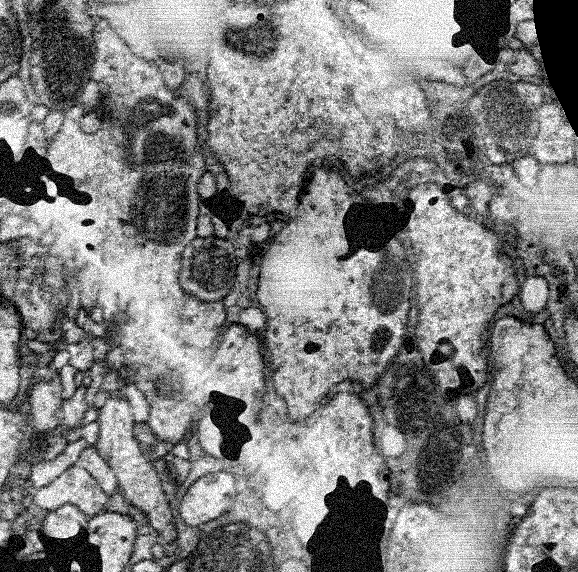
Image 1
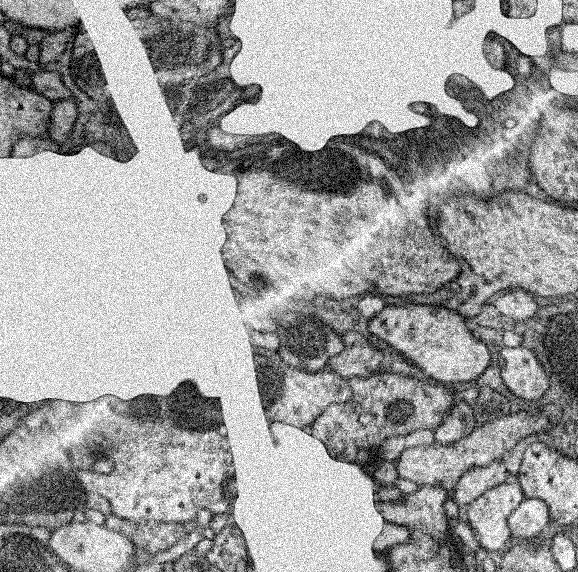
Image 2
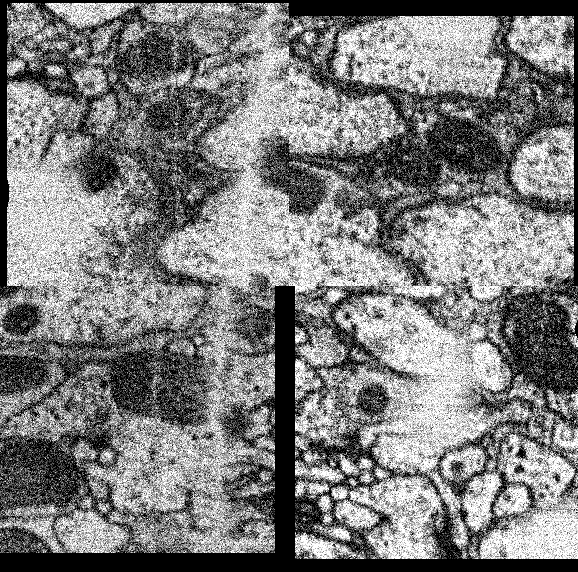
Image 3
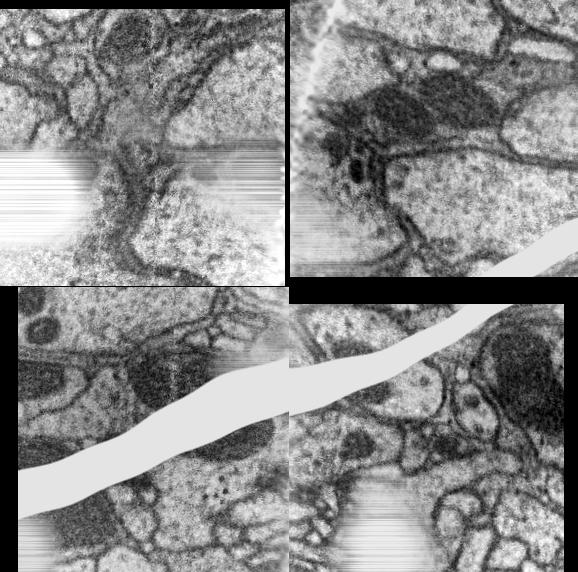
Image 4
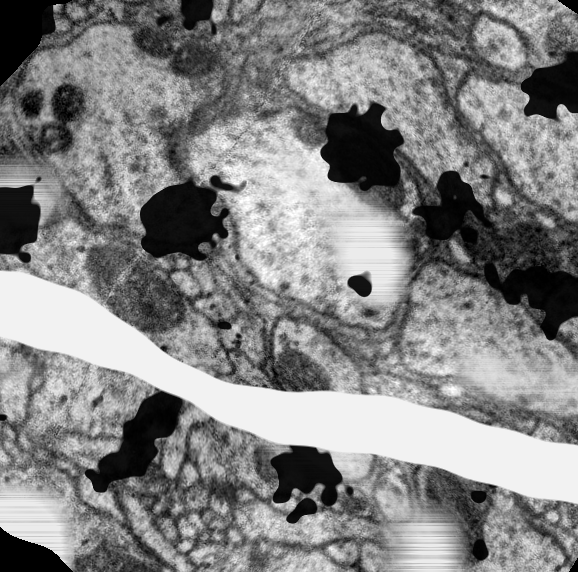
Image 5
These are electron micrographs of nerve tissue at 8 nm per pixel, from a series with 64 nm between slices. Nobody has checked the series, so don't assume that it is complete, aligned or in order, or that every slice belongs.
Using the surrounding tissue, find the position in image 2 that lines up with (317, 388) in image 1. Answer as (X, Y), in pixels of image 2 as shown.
(440, 253)

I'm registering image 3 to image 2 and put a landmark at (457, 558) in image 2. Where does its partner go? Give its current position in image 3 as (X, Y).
(441, 543)

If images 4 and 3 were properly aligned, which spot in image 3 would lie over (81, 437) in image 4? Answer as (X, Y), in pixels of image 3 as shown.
(59, 434)

